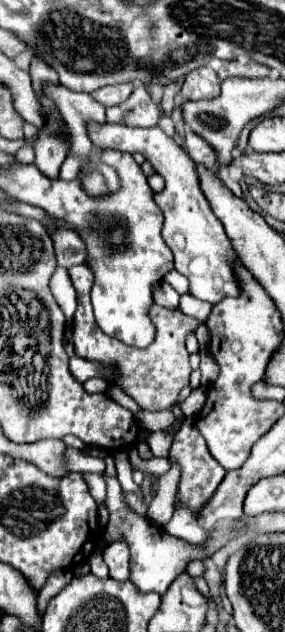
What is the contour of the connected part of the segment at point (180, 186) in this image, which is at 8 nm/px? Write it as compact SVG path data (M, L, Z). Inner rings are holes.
M89 123L89 137L99 149L119 149L125 153L141 153L153 169L165 179L165 189L155 193L155 203L163 211L163 241L175 255L175 269L189 279L189 293L197 299L217 303L225 297L239 297L241 283L235 275L237 253L231 247L231 241L217 217L199 189L199 179L191 157L173 141L161 127L151 129L133 129L127 125L97 125Z

